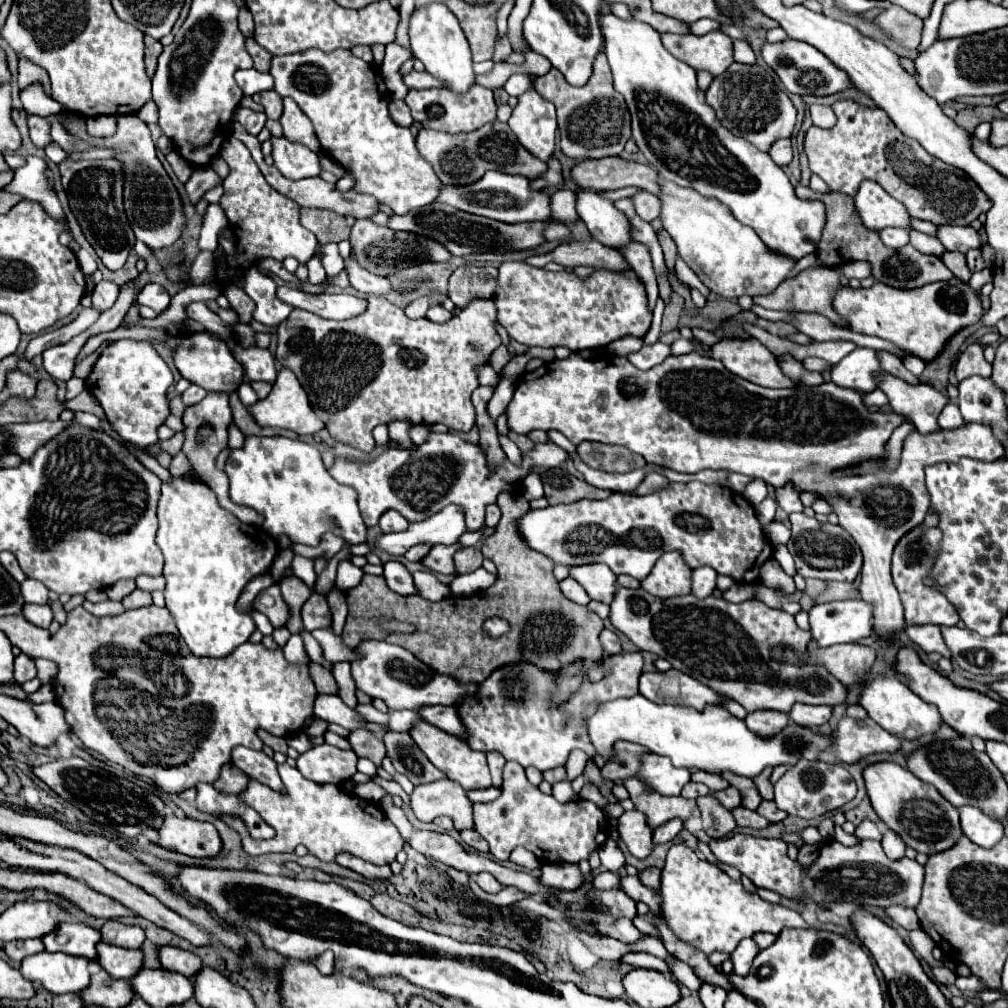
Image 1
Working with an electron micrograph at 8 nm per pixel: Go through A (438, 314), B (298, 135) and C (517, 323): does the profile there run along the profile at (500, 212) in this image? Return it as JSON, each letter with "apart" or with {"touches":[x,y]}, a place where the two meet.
{"A":"apart","B":"apart","C":"apart"}

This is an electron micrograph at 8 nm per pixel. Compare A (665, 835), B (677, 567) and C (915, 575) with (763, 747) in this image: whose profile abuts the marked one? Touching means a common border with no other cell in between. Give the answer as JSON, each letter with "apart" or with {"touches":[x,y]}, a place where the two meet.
{"A":"apart","B":"apart","C":"apart"}

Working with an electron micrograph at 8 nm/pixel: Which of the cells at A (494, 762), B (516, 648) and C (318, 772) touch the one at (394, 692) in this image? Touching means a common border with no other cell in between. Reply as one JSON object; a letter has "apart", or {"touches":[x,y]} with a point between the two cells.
{"A":"apart","B":{"touches":[417,658]},"C":"apart"}

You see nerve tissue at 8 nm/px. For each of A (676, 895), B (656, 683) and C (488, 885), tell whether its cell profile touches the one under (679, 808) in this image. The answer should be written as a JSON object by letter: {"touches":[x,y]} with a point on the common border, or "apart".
{"A":"apart","B":"apart","C":"apart"}

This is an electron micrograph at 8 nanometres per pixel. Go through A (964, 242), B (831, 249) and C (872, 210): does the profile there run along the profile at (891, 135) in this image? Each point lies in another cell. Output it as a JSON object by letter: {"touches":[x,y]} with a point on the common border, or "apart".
{"A":{"touches":[953,225]},"B":{"touches":[842,192]},"C":{"touches":[886,192]}}

